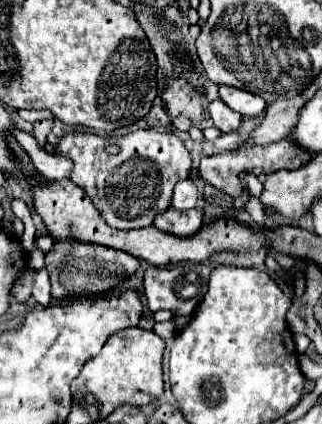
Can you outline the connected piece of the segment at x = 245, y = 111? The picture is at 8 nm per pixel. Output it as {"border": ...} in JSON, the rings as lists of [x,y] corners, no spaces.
{"border":[[[221,85],[219,87],[219,97],[223,99],[223,103],[227,103],[233,111],[241,113],[243,117],[261,115],[267,107],[267,103],[259,95],[253,95],[249,91],[241,91],[241,89],[235,89],[235,87]]]}

